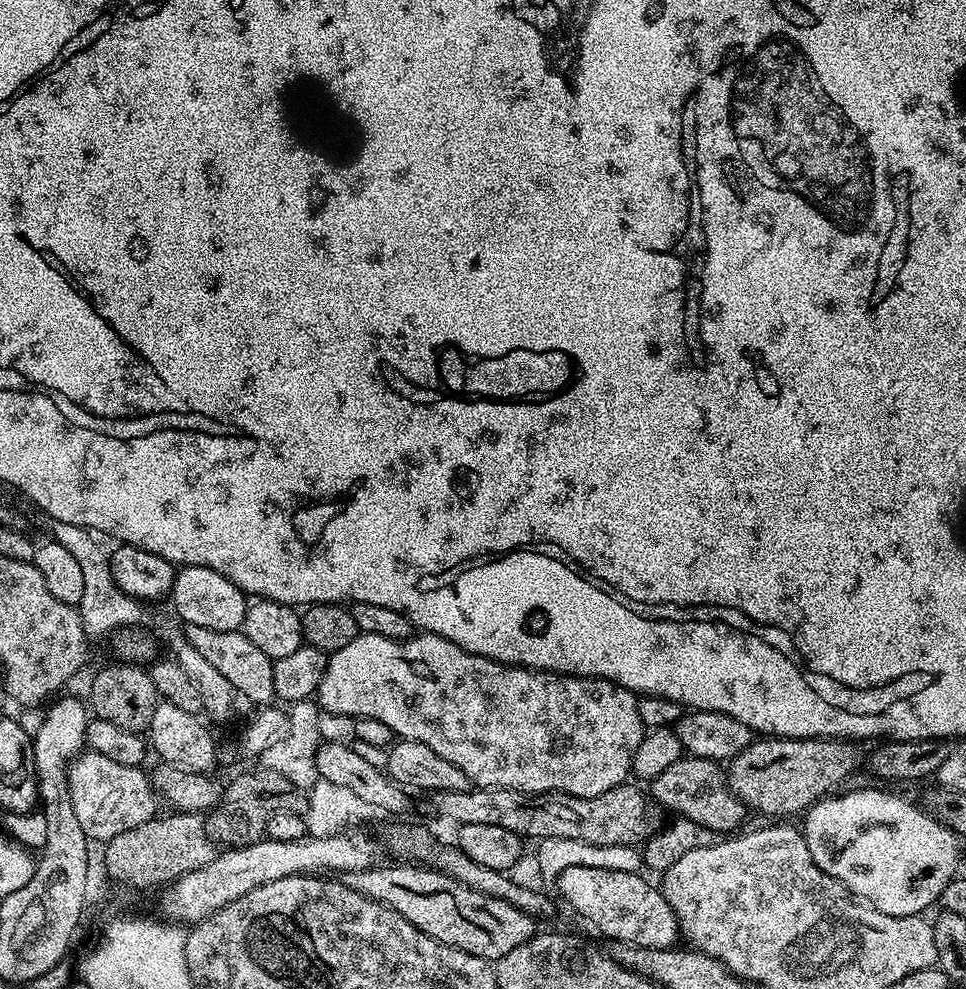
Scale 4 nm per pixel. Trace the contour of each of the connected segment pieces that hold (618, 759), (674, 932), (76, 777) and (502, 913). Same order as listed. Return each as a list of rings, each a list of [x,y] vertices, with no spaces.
[[[429,632],[413,634],[408,640],[391,640],[378,634],[357,634],[354,642],[342,646],[342,650],[328,656],[328,665],[322,674],[320,689],[315,699],[325,712],[346,714],[353,718],[372,719],[377,725],[387,729],[393,737],[402,740],[422,742],[434,750],[434,754],[446,758],[453,766],[458,766],[466,778],[472,780],[478,788],[505,788],[533,794],[563,794],[578,798],[594,798],[598,794],[606,794],[606,790],[619,788],[629,779],[632,772],[634,754],[638,754],[638,746],[645,734],[644,723],[638,714],[637,693],[626,690],[609,680],[595,680],[593,676],[562,676],[558,672],[533,672],[530,668],[516,668],[513,664],[500,664],[497,660],[482,658],[454,646],[441,636]]]
[[[570,866],[570,870],[562,870],[558,887],[561,898],[602,935],[609,936],[609,941],[632,944],[635,948],[674,949],[681,939],[676,915],[666,902],[663,891],[659,887],[651,888],[642,877],[635,872]]]
[[[91,750],[81,751],[68,766],[69,800],[76,800],[76,807],[84,804],[104,804],[104,788],[108,788],[108,808],[96,808],[96,828],[88,828],[89,841],[107,842],[118,834],[126,834],[126,830],[134,830],[142,826],[142,822],[153,819],[157,815],[158,797],[153,789],[151,779],[143,767],[122,766],[106,758],[106,754],[98,754]]]
[[[400,862],[395,866],[397,868],[373,866],[360,872],[349,872],[346,883],[358,894],[402,914],[406,922],[410,922],[439,944],[481,956],[489,962],[510,954],[514,946],[522,946],[522,942],[534,935],[533,917],[526,915],[520,908],[515,908],[510,902],[467,888],[444,872],[411,862]]]

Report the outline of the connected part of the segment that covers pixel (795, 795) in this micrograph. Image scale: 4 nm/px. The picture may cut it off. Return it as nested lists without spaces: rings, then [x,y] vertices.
[[[820,737],[818,739],[758,738],[741,754],[729,761],[725,780],[728,788],[751,811],[768,814],[770,818],[799,815],[816,801],[829,795],[856,768],[859,748],[851,741]]]

